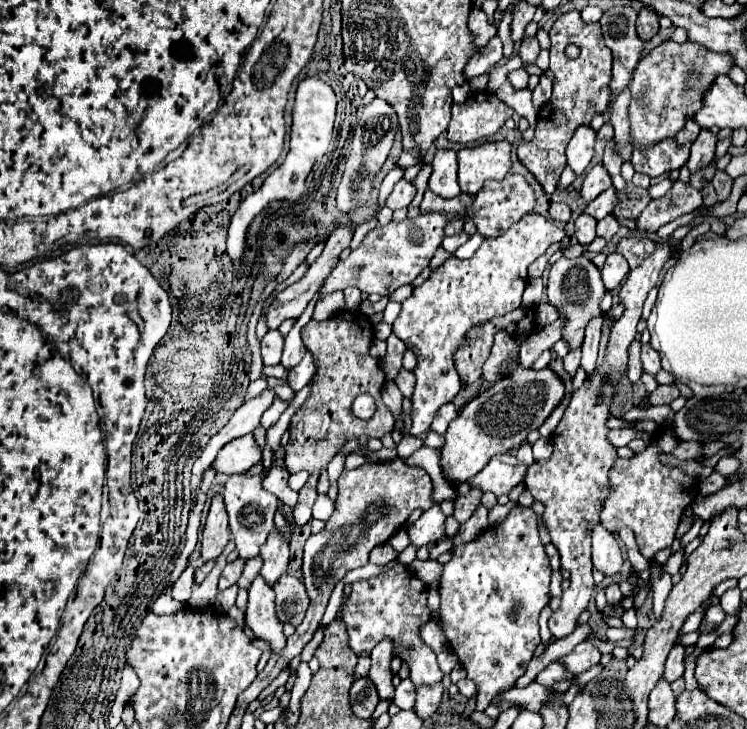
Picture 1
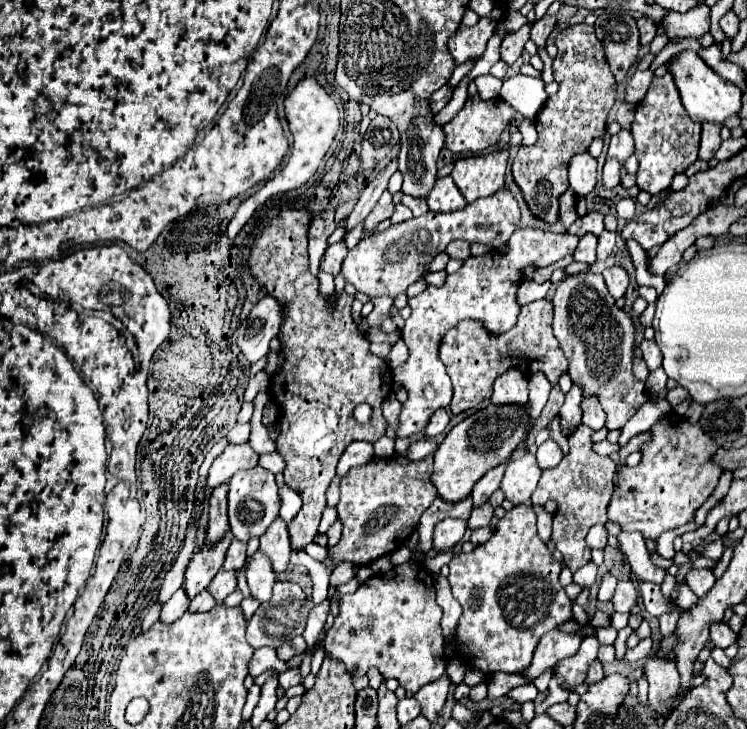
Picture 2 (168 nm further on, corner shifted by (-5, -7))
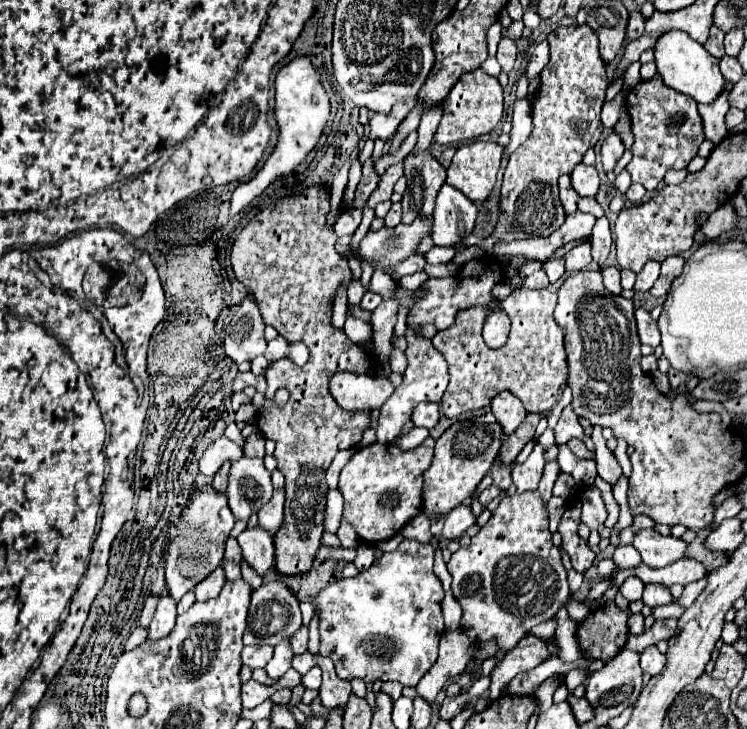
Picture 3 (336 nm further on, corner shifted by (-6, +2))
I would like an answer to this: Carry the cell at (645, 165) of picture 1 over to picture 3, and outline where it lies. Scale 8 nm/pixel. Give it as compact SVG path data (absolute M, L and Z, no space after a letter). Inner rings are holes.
M661 75L637 83L625 97L627 109L633 119L633 159L627 165L633 183L641 183L647 191L655 191L669 169L685 169L697 155L699 145L705 141L703 121L697 111L695 99L677 93L663 85Z

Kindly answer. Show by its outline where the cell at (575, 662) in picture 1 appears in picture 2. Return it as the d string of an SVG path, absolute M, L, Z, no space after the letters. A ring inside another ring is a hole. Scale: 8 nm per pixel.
M588 636L574 656L564 658L564 660L560 660L554 666L552 680L558 682L558 678L562 678L568 686L584 684L586 682L586 674L588 674L592 662L598 658L596 656L598 654L598 646L600 646L600 642L596 640L596 636Z

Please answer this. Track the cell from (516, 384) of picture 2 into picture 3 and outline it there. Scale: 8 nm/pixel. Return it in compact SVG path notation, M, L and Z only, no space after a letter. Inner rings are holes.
M503 391L497 395L497 399L493 399L491 411L499 421L503 435L511 435L527 415L525 407L521 407L521 401L515 395L509 395L509 391Z

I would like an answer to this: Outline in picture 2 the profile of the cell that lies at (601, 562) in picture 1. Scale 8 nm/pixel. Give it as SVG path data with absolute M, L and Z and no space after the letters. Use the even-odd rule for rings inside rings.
M592 526L588 536L586 536L586 542L588 542L588 548L590 550L604 550L606 544L608 544L608 534L606 534L606 528L604 526Z

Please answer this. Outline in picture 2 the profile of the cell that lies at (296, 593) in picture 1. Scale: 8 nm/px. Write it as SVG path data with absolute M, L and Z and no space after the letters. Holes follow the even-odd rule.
M276 582L272 600L268 604L260 604L258 612L248 622L248 642L254 648L260 648L260 646L278 648L284 640L292 640L292 636L298 636L298 634L304 632L310 608L312 608L312 602L306 598L304 590L298 584L294 584L294 582Z

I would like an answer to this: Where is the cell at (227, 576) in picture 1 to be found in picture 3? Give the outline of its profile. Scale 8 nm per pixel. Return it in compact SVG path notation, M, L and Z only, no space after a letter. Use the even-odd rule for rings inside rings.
M217 567L207 579L203 579L201 583L195 585L193 593L195 593L195 601L207 601L213 599L221 593L221 585L225 585L225 573L221 567Z

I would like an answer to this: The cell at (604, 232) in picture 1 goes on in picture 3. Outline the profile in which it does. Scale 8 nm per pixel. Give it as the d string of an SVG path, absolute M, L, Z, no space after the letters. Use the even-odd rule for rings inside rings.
M605 217L597 219L597 223L593 227L591 247L593 247L593 261L601 267L611 249L611 229L609 229L609 221Z

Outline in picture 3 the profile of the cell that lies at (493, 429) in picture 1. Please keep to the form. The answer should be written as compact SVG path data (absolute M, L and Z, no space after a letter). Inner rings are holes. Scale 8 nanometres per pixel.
M493 413L453 423L437 439L433 463L423 473L423 513L427 517L443 517L467 501L481 479L489 473L503 439L505 437L501 437L501 427L497 427Z

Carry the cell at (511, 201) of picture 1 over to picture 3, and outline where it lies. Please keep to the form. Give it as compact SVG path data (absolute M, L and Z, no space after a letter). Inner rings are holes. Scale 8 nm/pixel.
M417 219L411 225L399 225L395 229L379 229L369 231L361 241L359 257L367 259L371 265L379 265L381 269L401 263L415 253L419 241L429 235L429 219Z

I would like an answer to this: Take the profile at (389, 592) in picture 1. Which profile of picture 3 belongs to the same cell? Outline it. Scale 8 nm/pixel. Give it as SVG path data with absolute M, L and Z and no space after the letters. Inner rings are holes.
M403 539L393 553L385 553L367 571L349 579L331 581L311 599L313 609L319 609L321 655L331 657L341 679L351 681L359 677L365 683L399 681L403 687L415 687L429 667L433 667L437 661L437 643L445 633L441 615L445 593L441 581L433 573L433 555L433 543Z

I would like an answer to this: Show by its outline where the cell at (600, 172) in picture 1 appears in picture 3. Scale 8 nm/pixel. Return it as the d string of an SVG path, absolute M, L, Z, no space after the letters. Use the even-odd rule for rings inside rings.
M611 133L603 145L601 145L601 161L603 161L603 169L605 171L613 171L615 163L621 159L625 147L623 147L623 141L619 139L617 133Z

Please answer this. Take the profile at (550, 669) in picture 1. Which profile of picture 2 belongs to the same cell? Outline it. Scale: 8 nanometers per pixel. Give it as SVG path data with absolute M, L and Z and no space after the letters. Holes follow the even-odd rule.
M524 684L524 686L518 686L518 688L512 688L506 696L514 698L516 702L528 702L528 700L534 700L538 694L538 688L534 684Z

